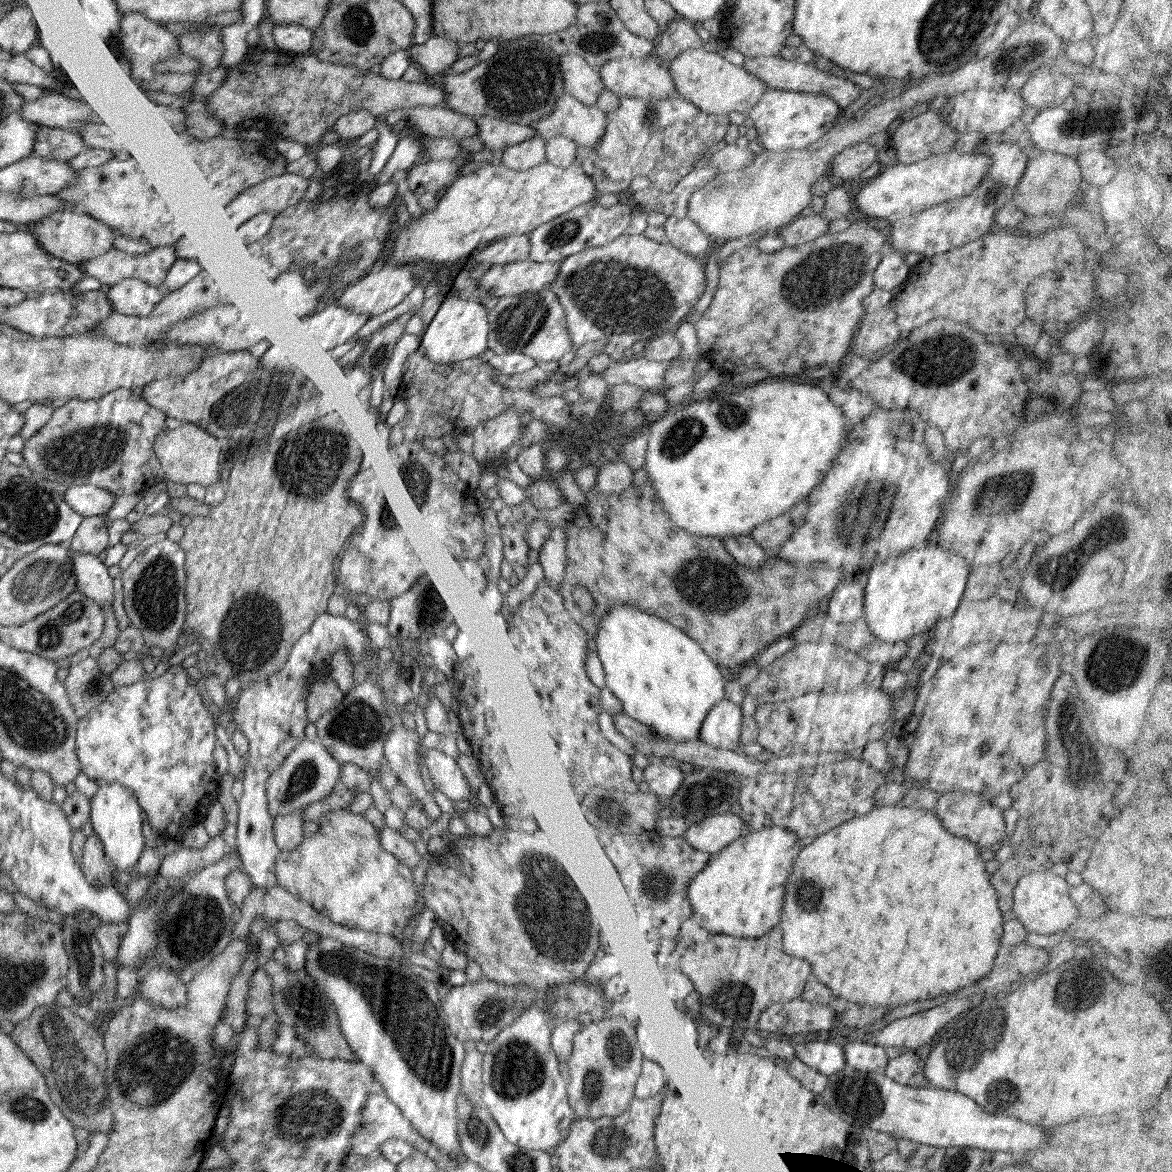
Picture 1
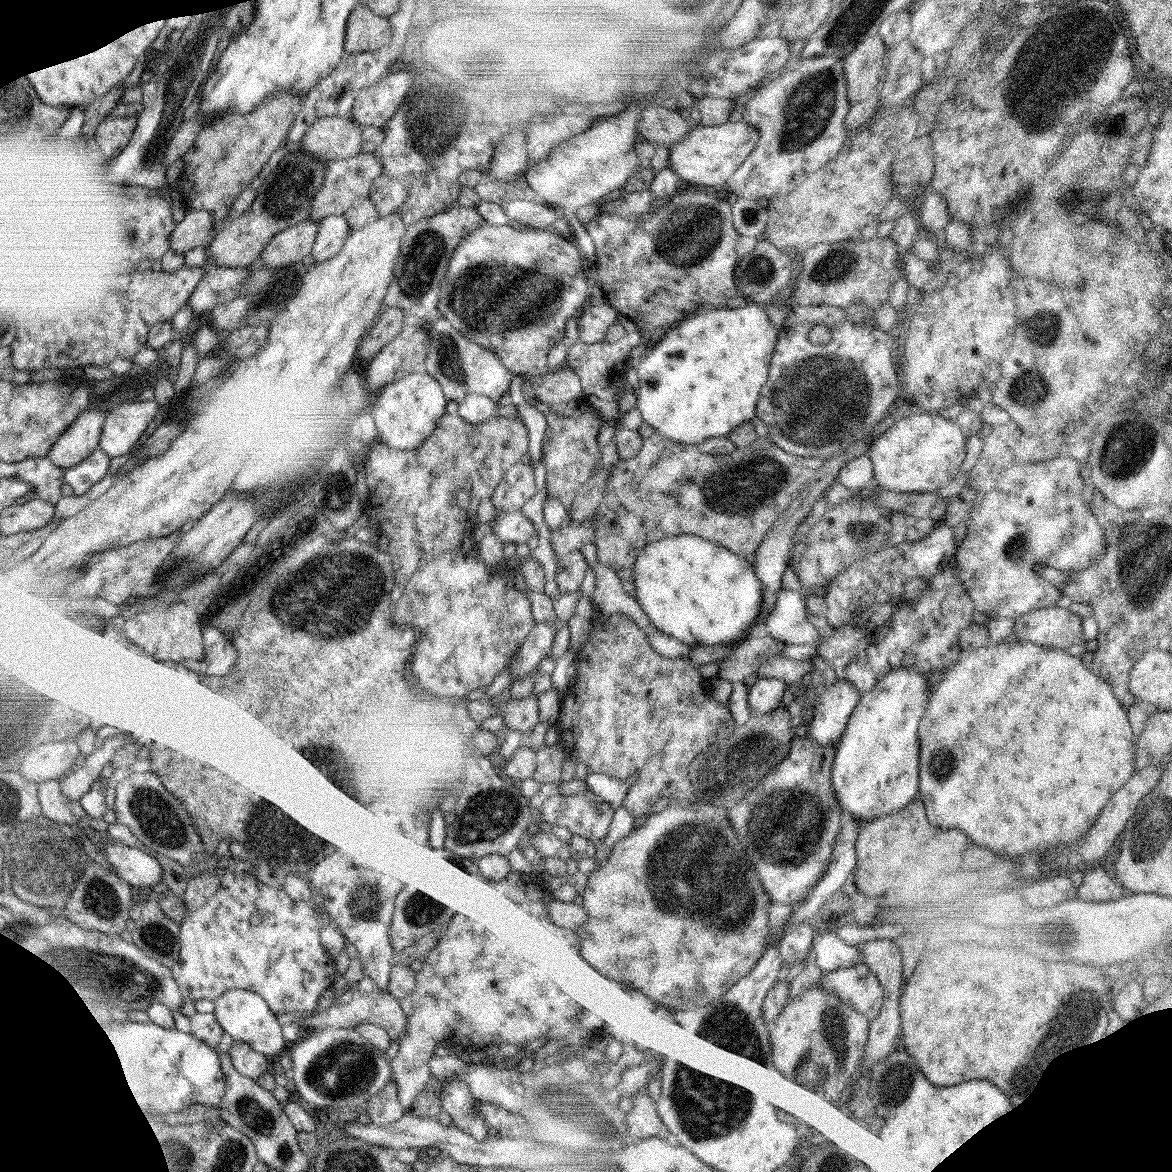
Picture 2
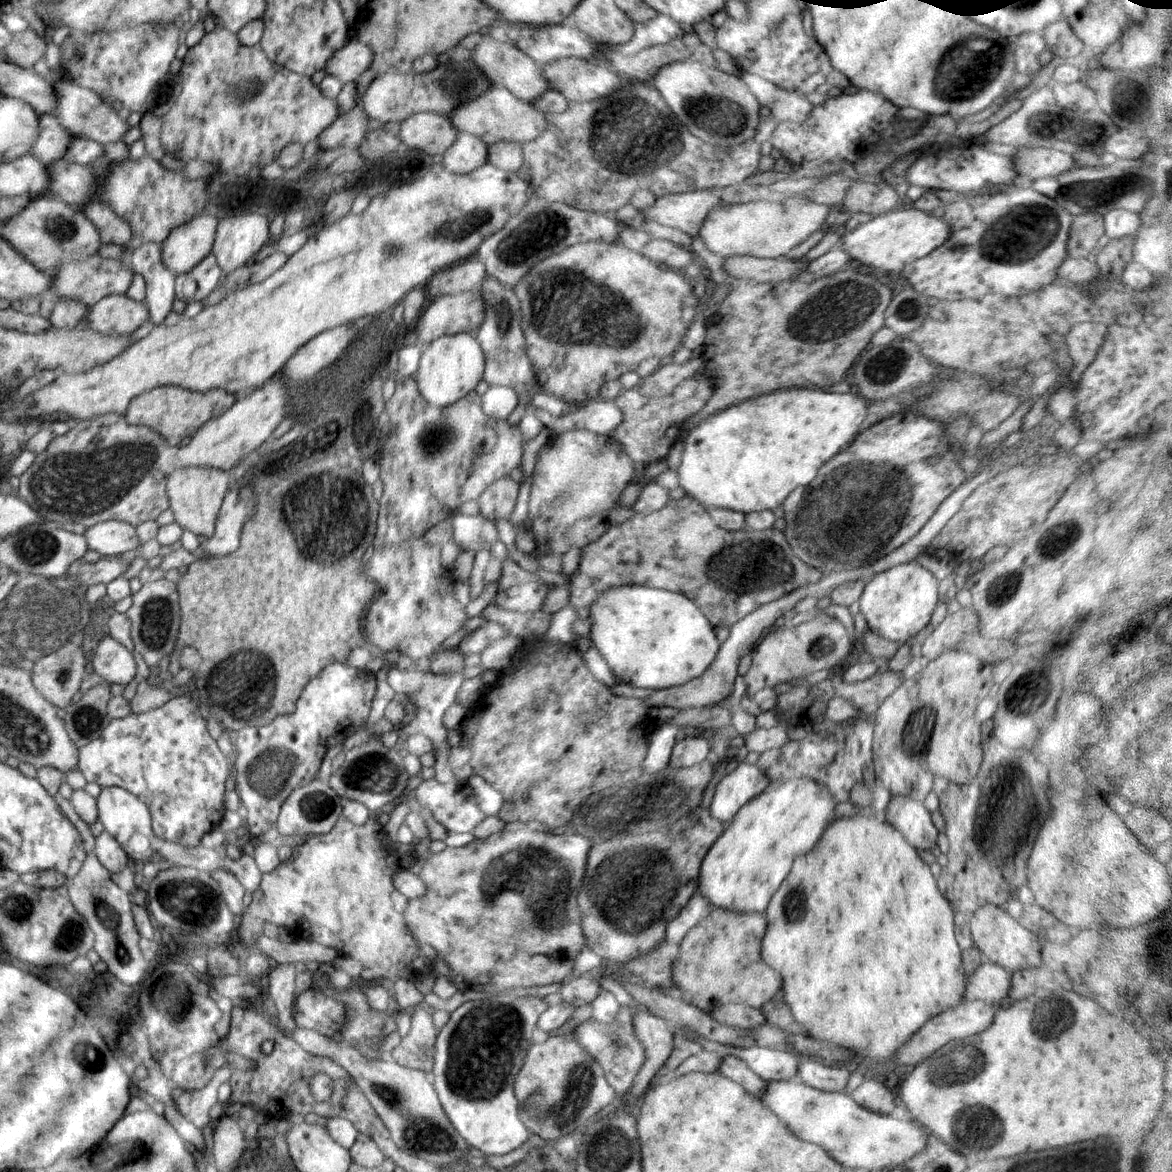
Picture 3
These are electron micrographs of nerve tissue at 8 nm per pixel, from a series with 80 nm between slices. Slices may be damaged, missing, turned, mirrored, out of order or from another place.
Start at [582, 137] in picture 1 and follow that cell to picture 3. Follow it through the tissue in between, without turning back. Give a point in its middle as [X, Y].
[499, 115]

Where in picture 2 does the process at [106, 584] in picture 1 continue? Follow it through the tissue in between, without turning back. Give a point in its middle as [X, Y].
[137, 868]

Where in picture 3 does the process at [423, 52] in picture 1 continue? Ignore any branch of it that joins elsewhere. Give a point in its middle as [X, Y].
[350, 62]

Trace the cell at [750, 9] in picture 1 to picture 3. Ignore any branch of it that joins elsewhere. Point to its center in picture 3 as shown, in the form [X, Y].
[773, 45]

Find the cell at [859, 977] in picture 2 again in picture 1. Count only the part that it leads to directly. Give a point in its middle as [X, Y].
[653, 1078]

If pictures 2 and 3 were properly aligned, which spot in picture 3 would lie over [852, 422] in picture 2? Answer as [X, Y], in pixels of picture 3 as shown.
[869, 543]

